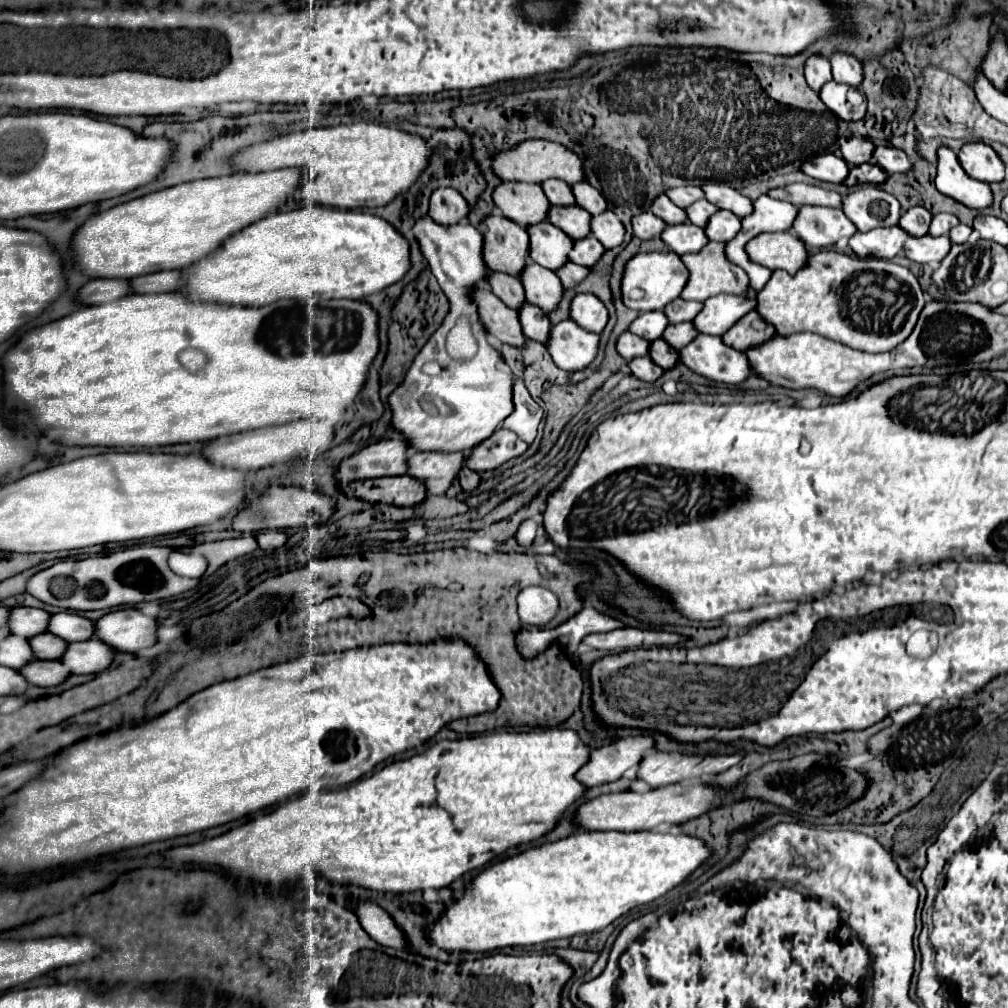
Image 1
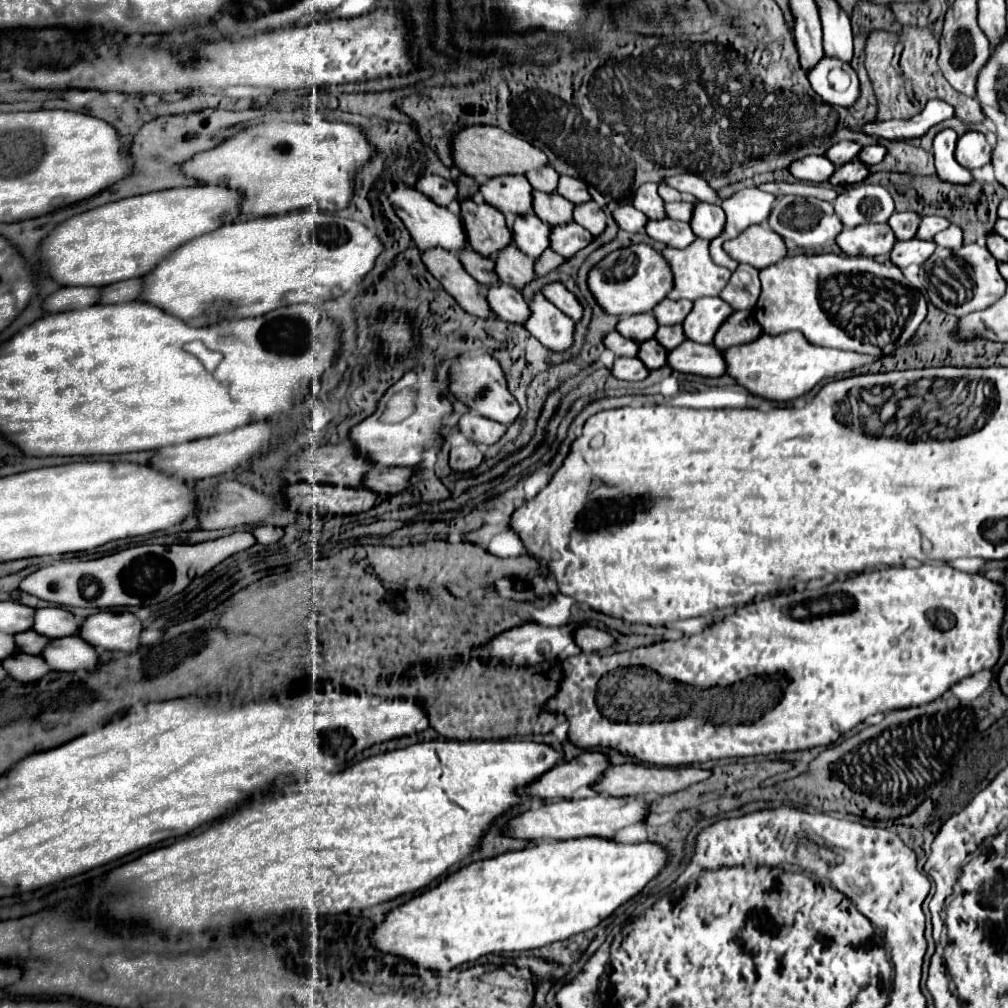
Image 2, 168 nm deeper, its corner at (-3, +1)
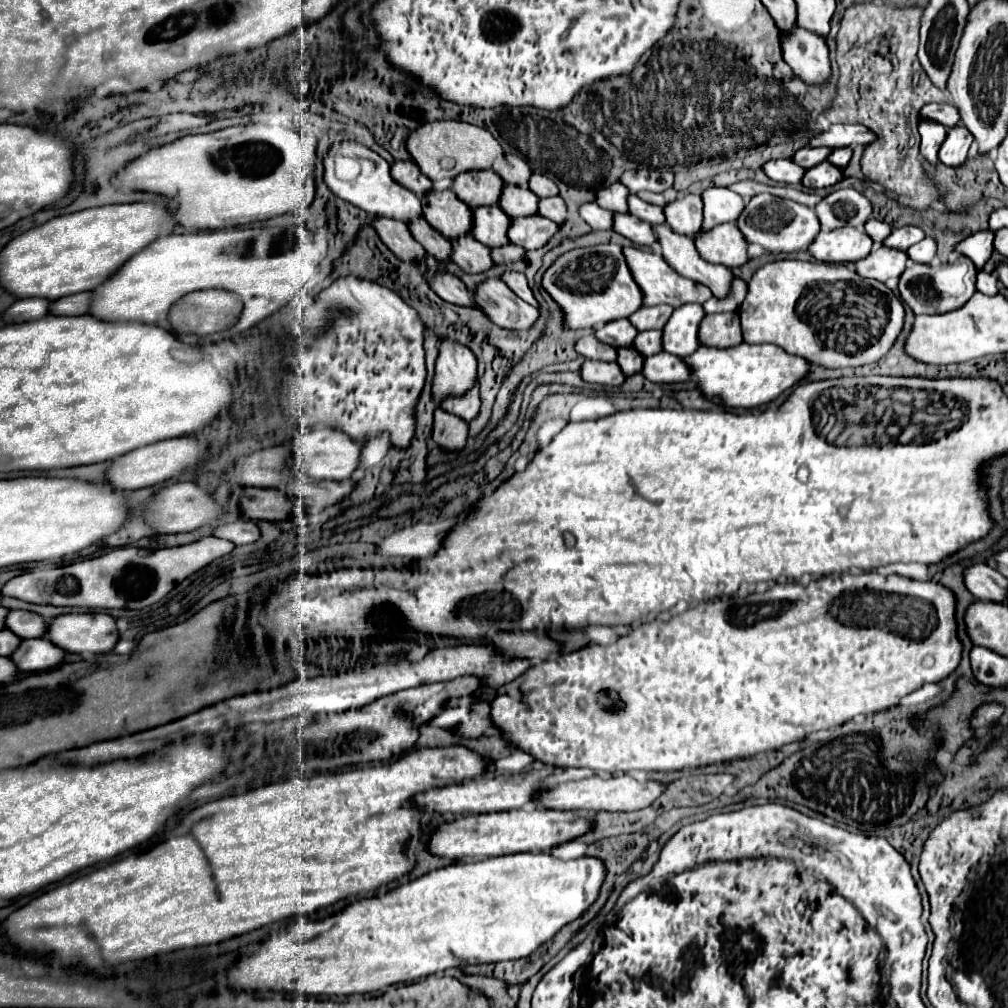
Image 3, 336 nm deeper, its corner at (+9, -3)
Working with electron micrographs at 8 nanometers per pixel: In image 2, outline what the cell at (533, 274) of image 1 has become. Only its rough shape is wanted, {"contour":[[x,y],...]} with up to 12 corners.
{"contour":[[517,245],[497,255],[501,283],[517,289],[537,277],[535,261]]}

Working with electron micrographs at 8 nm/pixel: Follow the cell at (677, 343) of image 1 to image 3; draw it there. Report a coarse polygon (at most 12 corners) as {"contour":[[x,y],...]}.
{"contour":[[661,331],[637,333],[633,347],[643,357],[661,351]]}

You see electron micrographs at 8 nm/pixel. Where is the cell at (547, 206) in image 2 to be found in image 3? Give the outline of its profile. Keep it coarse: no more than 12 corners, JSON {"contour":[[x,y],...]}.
{"contour":[[505,183],[499,207],[509,217],[537,213],[539,199],[527,187]]}

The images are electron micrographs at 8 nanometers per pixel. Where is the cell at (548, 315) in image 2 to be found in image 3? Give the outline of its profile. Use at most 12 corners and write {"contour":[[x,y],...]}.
{"contour":[[501,279],[475,289],[479,309],[503,329],[527,329],[537,309]]}

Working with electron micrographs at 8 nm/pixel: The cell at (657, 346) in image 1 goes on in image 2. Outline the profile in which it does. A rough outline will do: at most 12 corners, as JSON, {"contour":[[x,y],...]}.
{"contour":[[657,339],[641,343],[639,359],[647,369],[661,369],[667,359]]}

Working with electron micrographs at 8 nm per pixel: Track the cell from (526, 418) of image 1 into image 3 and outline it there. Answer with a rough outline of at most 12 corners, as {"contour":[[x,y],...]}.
{"contour":[[443,337],[433,395],[463,393],[477,381],[469,347]]}

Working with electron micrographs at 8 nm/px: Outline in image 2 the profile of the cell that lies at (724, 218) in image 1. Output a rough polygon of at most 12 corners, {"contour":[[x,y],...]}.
{"contour":[[697,203],[691,229],[709,241],[725,229],[719,205]]}

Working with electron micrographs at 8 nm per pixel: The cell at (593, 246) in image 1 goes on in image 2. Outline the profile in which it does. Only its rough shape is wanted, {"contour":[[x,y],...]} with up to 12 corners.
{"contour":[[577,223],[551,227],[551,249],[571,259],[591,241]]}

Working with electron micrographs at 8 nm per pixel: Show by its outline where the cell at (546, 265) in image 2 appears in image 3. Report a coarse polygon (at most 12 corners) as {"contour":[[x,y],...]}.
{"contour":[[513,243],[491,249],[495,263],[511,263],[525,255]]}

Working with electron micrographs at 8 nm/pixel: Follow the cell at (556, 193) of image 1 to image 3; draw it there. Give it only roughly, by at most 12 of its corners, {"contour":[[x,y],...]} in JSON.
{"contour":[[505,153],[493,171],[505,183],[527,187],[531,169],[519,155]]}

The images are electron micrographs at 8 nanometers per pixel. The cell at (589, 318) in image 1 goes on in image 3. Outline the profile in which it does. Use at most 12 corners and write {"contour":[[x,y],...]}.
{"contour":[[505,271],[501,279],[515,295],[537,307],[523,273]]}

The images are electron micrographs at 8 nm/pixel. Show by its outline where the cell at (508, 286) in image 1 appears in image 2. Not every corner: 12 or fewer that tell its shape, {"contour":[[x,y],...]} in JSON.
{"contour":[[467,249],[459,255],[467,273],[483,287],[499,285],[495,261]]}

